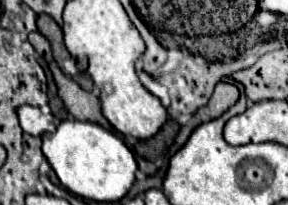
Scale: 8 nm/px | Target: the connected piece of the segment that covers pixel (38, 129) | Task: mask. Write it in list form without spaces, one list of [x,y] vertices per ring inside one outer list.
[[[32,105],[18,107],[18,119],[20,119],[20,127],[34,137],[50,133],[56,127],[52,113],[42,113],[40,107],[32,107]]]

